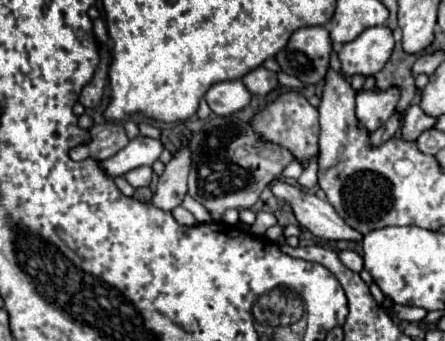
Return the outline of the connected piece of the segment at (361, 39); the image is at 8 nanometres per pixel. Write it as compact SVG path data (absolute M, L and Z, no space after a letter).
M372 26L364 30L356 40L346 42L338 58L342 62L342 74L352 78L356 74L378 74L388 62L394 48L394 36L388 26Z

